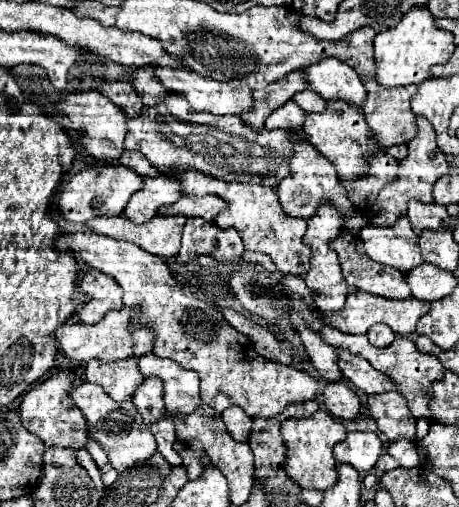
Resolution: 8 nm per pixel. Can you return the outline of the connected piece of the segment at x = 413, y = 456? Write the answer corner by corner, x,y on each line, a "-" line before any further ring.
402,439
398,442
392,442
388,446
388,452
390,452
390,456
394,456
399,461
400,466
403,468
410,469
420,465
415,441

